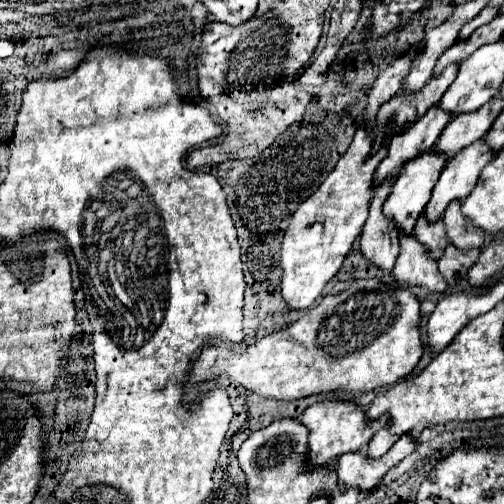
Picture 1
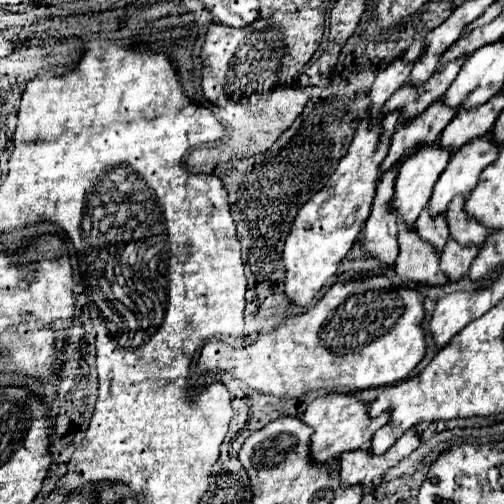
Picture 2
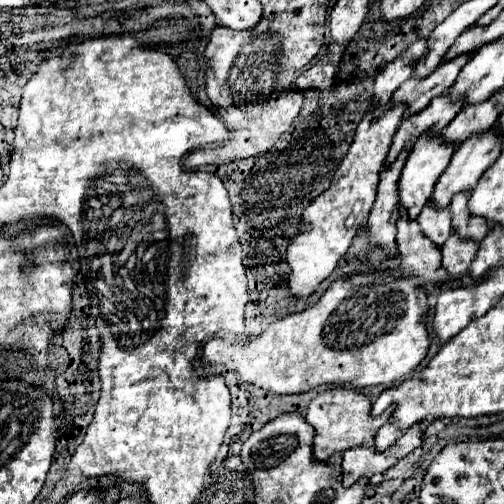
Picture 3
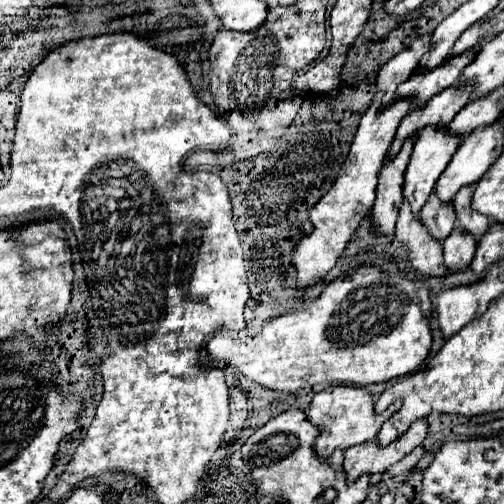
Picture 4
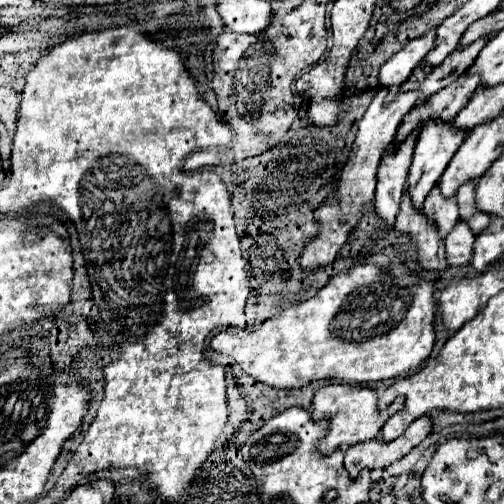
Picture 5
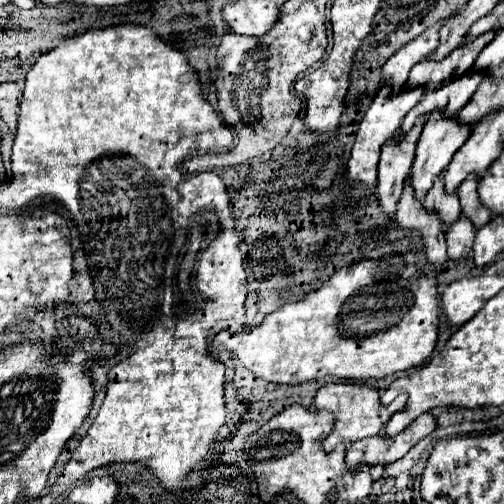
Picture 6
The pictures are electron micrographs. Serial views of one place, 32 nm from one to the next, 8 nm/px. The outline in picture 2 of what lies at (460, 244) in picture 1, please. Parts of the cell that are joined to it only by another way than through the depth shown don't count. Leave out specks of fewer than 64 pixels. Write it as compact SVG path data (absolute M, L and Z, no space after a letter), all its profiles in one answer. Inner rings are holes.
M456 196L456 200L452 200L452 204L448 204L446 210L446 222L448 222L448 230L450 230L450 238L456 240L460 246L482 246L488 232L484 232L484 228L480 228L476 224L476 220L468 220L468 216L464 216L464 198Z

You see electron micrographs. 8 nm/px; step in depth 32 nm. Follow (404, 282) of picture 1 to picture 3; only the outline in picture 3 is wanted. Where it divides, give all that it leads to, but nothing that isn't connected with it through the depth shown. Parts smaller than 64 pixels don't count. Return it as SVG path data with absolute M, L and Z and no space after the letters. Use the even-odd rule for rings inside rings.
M398 220L398 250L400 250L400 272L404 276L444 282L448 278L446 270L440 266L442 254L438 248L432 248L424 236L420 236L420 228L416 228L416 220Z

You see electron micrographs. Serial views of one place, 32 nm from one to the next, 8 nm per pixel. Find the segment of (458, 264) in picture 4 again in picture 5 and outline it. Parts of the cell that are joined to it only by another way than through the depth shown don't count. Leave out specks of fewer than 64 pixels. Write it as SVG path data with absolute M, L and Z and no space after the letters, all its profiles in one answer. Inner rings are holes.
M458 222L448 234L448 240L444 240L448 266L466 266L474 254L474 240L476 236L472 230L464 222Z

